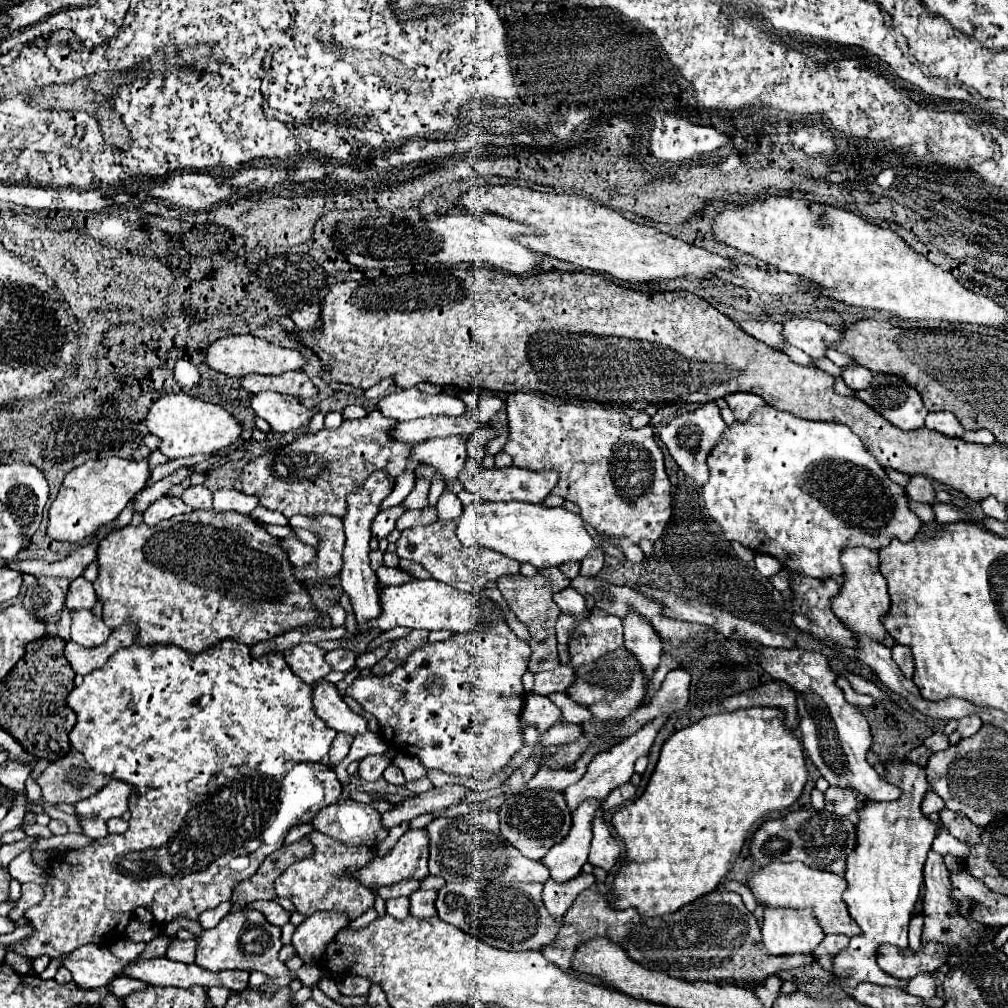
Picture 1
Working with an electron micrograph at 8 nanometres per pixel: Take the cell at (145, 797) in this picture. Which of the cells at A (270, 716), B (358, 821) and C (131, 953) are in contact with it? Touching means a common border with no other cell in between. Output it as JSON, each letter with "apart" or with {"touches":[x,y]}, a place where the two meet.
{"A":{"touches":[270,759]},"B":{"touches":[324,807]},"C":{"touches":[115,941]}}

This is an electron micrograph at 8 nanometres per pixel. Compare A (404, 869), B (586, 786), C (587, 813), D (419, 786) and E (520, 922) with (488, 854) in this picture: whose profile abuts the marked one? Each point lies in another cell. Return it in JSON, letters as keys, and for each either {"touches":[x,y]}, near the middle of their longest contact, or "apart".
{"A":{"touches":[428,851]},"B":"apart","C":{"touches":[548,870]},"D":"apart","E":{"touches":[525,881]}}

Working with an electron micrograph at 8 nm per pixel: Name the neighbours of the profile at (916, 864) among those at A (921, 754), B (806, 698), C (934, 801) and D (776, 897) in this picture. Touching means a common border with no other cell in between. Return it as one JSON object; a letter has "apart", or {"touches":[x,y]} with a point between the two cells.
{"A":{"touches":[914,763]},"B":{"touches":[887,801]},"C":{"touches":[920,804]},"D":{"touches":[848,910]}}

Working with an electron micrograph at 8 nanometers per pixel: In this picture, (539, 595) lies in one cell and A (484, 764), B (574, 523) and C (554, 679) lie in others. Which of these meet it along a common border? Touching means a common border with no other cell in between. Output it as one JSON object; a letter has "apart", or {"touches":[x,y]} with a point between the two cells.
{"A":{"touches":[530,655]},"B":{"touches":[549,567]},"C":{"touches":[547,669]}}

